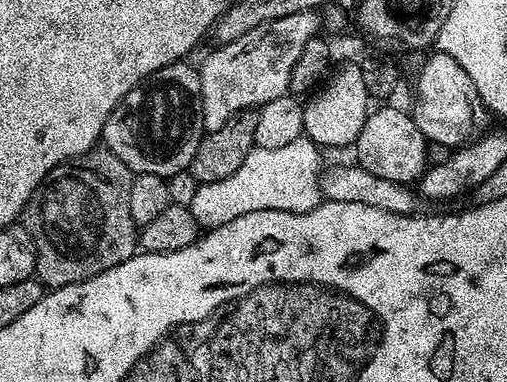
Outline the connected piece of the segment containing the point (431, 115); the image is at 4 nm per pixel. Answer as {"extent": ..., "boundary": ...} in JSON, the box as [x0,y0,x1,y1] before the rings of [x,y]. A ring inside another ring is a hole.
{"extent":[412,51,478,149],"boundary":[[[436,51],[422,65],[416,79],[416,103],[412,114],[426,141],[442,143],[453,149],[473,140],[476,129],[478,98],[473,81],[456,60]]]}

